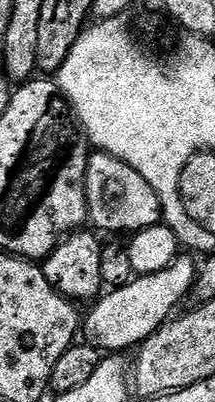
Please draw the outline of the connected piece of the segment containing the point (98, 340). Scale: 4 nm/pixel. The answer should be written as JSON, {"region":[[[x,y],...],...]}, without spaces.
{"region":[[[187,253],[180,254],[161,273],[149,273],[131,280],[124,287],[108,290],[94,300],[91,312],[86,312],[81,323],[81,335],[104,353],[127,353],[138,348],[158,327],[162,327],[176,314],[175,306],[186,295],[192,294],[197,282],[197,263]]]}

